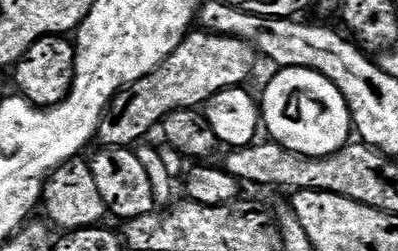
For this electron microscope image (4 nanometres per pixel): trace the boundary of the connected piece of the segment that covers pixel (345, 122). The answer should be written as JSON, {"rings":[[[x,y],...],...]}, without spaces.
{"rings":[[[282,68],[274,71],[265,93],[260,93],[261,118],[268,139],[302,157],[331,156],[350,142],[349,107],[343,94],[327,77],[307,68]]]}

